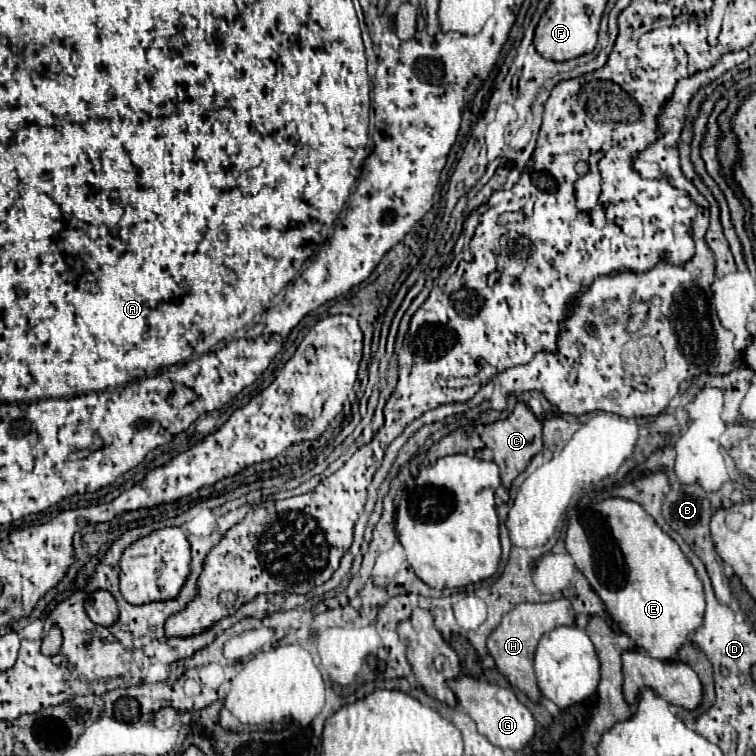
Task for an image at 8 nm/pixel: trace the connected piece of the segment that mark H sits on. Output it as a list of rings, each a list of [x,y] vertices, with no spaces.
[[[568,598],[552,600],[546,604],[518,604],[500,622],[500,626],[488,638],[488,652],[496,660],[496,668],[506,676],[510,686],[522,690],[532,702],[540,702],[540,690],[534,676],[534,652],[542,634],[554,630],[556,626],[574,626],[574,614]]]

